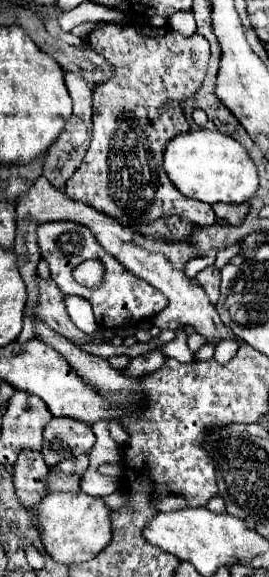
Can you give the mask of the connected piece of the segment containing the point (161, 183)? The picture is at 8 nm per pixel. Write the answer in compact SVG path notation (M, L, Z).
M99 24L89 34L89 46L103 56L113 68L113 76L107 82L93 86L93 134L89 150L79 166L79 170L67 180L65 192L79 202L101 210L103 214L119 220L123 226L133 226L133 220L149 222L161 216L177 214L189 218L199 226L215 222L213 208L209 204L189 200L177 192L175 184L163 170L165 144L179 134L189 130L183 112L183 100L191 98L203 84L209 60L209 42L195 32L193 36L183 36L169 26L123 26L123 24Z

